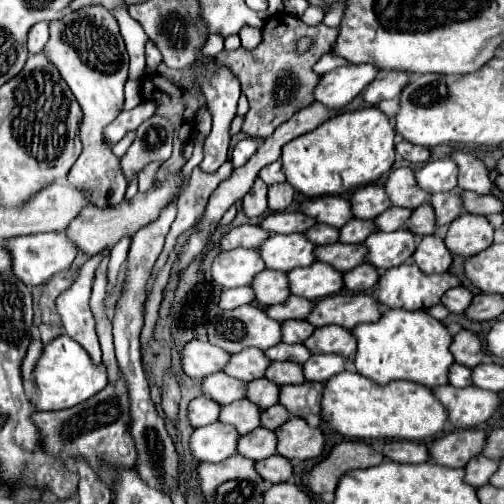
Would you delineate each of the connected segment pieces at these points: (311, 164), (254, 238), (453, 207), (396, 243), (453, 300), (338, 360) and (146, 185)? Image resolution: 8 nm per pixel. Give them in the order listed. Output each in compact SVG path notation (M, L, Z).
M375 106L343 112L319 128L283 146L283 172L287 182L301 194L315 198L325 194L347 194L359 186L377 182L391 170L395 160L395 128Z
M237 226L233 230L229 230L221 240L219 240L219 248L221 250L233 250L233 248L259 248L259 244L263 244L263 240L267 240L269 232L263 232L263 228L259 226Z
M441 192L431 196L431 206L435 208L435 218L439 228L449 226L463 212L459 194L453 194L453 192Z
M405 228L395 232L373 232L363 246L367 248L365 262L377 270L389 270L407 262L415 252L415 236Z
M457 286L457 288L451 288L449 292L445 292L445 296L441 298L441 302L447 306L449 312L453 314L463 314L467 310L467 306L471 304L473 300L473 294L463 288L463 286Z
M313 354L305 364L303 364L303 376L307 382L325 382L337 372L345 370L345 360L341 356L323 356L323 354Z
M151 162L139 172L139 192L147 192L155 184L159 166L161 166L161 162Z

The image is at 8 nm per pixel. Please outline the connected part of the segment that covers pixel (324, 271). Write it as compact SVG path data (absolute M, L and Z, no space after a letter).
M313 262L305 268L293 268L287 272L287 278L291 294L311 302L337 294L343 288L343 274L335 272L335 268L323 262Z

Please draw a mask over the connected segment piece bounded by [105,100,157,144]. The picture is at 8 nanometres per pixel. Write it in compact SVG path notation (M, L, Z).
M143 100L139 106L133 110L123 110L107 128L105 128L105 138L111 144L117 144L129 130L137 130L141 122L145 122L151 114L157 112L157 104L151 100Z

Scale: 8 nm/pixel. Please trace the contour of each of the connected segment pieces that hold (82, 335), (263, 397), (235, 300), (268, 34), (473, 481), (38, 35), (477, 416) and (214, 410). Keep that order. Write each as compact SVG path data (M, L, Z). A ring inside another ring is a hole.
M97 254L91 260L87 260L75 284L57 298L57 310L61 314L67 336L79 342L85 348L85 352L91 356L93 364L97 366L101 364L101 350L95 334L95 320L89 308L89 296L91 296L95 270L101 260L103 260L103 254Z
M257 378L247 384L247 400L259 406L261 410L267 410L269 406L279 402L279 386L271 384L267 378Z
M251 286L247 288L233 288L233 290L223 290L219 298L219 308L221 310L235 310L243 304L251 304L255 300L255 294L251 292Z
M279 12L267 20L263 26L263 40L257 48L245 50L237 48L233 52L219 52L216 60L221 64L227 64L233 74L241 82L241 92L249 96L249 112L245 116L243 132L251 138L267 138L275 132L275 128L283 122L287 122L295 112L301 108L307 108L315 98L313 98L313 88L319 84L321 76L313 72L313 64L319 60L323 52L327 52L335 40L337 40L339 28L329 28L325 24L317 26L307 26L301 18ZM281 36L287 36L287 44L281 40ZM301 38L311 38L313 44L309 46L307 52L299 54L297 52L297 42Z
M475 456L467 462L465 466L465 476L463 480L467 484L471 484L473 488L479 488L483 484L489 482L491 474L499 468L499 462L497 460L491 460L491 458L485 458L485 456Z
M37 22L29 32L27 40L29 54L39 54L45 48L47 40L49 40L49 22Z
M451 384L437 386L431 390L433 396L443 404L447 412L447 420L453 428L473 428L495 412L499 400L497 394L467 386L467 388L451 388Z
M199 396L195 400L189 402L187 406L187 416L193 428L199 426L207 426L211 422L215 422L219 418L219 404L215 404L213 400L207 400L207 396Z

